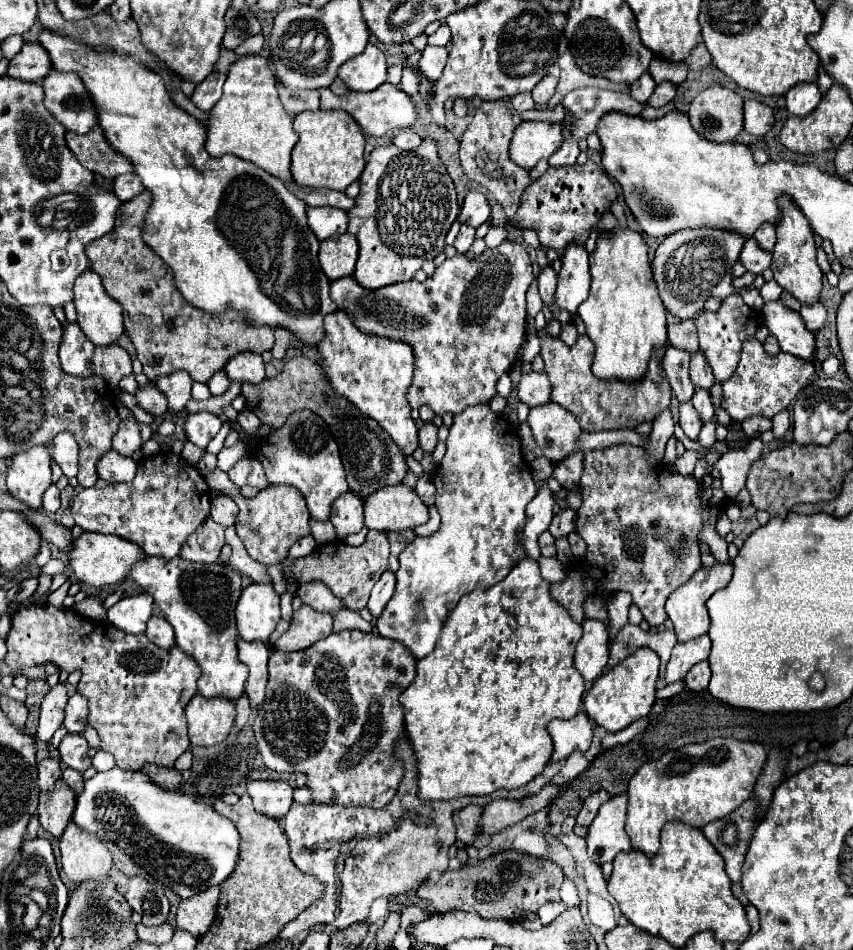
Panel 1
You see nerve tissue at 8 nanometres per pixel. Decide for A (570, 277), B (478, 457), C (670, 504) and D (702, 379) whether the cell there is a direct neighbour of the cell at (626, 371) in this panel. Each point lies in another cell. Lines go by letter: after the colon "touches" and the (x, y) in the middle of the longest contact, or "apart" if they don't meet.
A: touches (590, 283)
B: apart
C: apart
D: apart

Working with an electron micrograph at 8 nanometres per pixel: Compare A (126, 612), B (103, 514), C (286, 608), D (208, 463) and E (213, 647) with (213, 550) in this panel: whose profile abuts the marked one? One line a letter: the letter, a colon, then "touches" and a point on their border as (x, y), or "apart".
A: apart
B: touches (190, 535)
C: apart
D: apart
E: touches (197, 561)

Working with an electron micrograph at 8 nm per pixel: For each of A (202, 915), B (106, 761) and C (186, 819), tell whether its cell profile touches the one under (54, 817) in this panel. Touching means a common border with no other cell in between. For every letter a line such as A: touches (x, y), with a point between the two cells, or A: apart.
A: apart
B: apart
C: touches (74, 808)

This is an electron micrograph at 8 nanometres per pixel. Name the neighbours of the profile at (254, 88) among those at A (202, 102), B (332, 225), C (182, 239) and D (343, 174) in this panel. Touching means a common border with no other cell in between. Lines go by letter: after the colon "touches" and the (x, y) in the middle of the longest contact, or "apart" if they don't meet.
A: touches (221, 94)
B: touches (328, 205)
C: touches (243, 159)
D: touches (293, 148)

